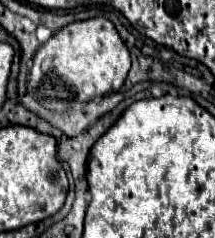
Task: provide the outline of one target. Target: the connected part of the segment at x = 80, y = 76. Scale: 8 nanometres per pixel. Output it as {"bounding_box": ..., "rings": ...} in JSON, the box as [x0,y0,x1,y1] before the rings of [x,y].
{"bounding_box":[27,18,129,112],"rings":[[[89,18],[63,26],[37,50],[27,90],[45,108],[65,112],[73,102],[87,102],[95,96],[117,92],[123,86],[129,68],[129,50],[119,38],[113,22],[107,18]]]}

